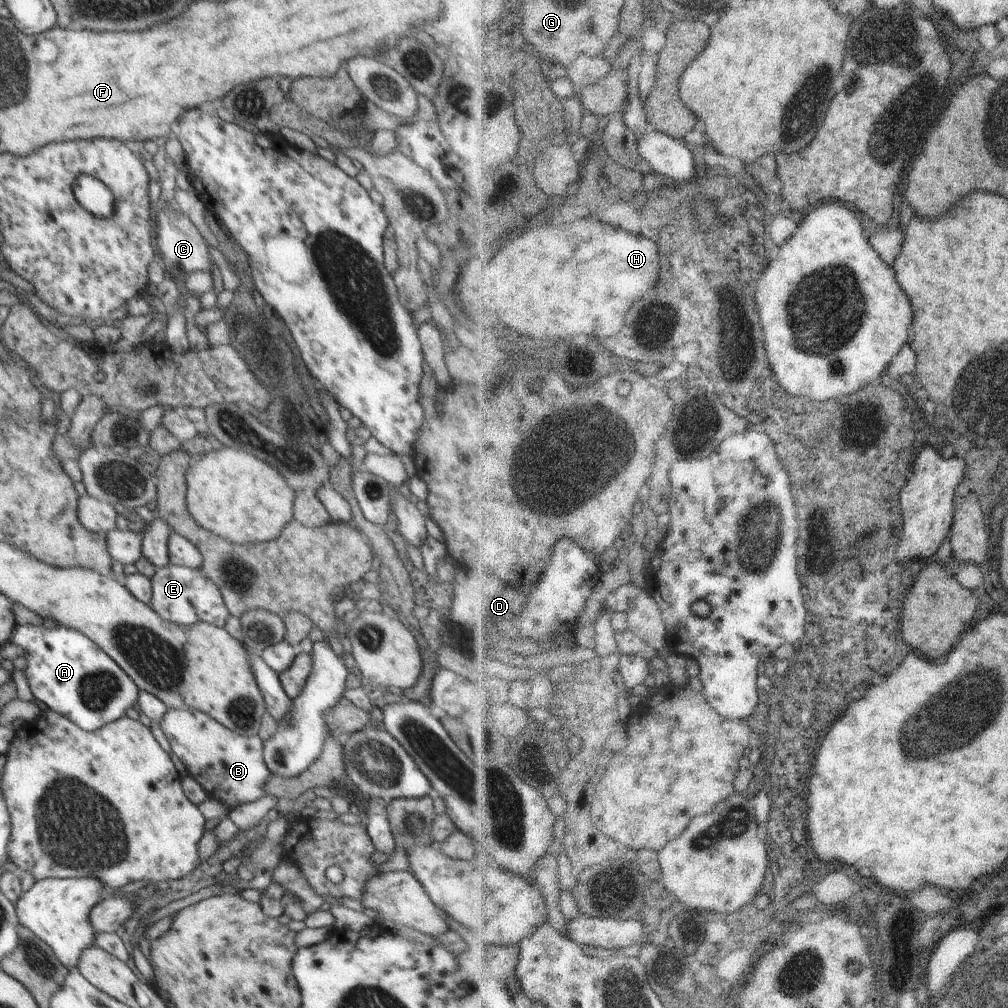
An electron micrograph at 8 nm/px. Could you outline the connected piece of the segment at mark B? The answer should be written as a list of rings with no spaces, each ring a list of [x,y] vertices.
[[[168,709],[159,723],[172,752],[209,797],[226,804],[229,810],[250,803],[266,794],[263,788],[271,773],[263,758],[263,741],[259,736],[241,736],[208,714],[191,709]]]

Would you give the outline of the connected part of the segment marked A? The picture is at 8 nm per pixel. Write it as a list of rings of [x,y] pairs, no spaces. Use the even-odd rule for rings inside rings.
[[[16,623],[9,635],[9,642],[24,650],[28,662],[23,672],[34,699],[87,732],[123,718],[139,698],[136,684],[83,633],[56,623],[50,628]]]

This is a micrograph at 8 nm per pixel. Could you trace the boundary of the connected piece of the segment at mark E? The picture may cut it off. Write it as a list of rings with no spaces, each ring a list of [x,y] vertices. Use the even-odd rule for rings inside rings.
[[[168,564],[156,569],[156,574],[150,580],[153,585],[153,600],[150,606],[162,619],[178,625],[192,625],[203,621],[219,628],[225,626],[229,611],[226,609],[219,586],[209,580],[200,568],[190,569]]]

